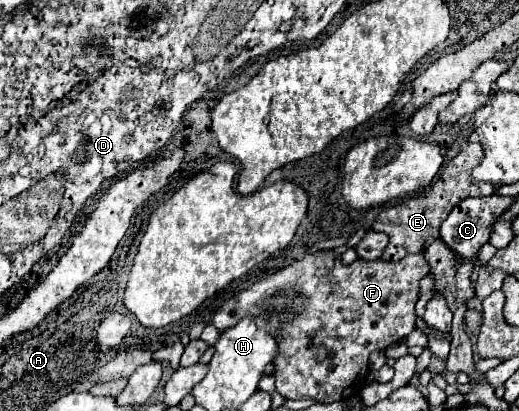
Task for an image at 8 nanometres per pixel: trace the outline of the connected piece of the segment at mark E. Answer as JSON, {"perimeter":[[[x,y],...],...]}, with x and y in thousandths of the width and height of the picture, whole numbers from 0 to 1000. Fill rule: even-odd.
{"perimeter":[[[906,350],[894,355],[875,389],[852,414],[852,423],[829,448],[825,462],[817,462],[813,472],[759,496],[759,501],[744,501],[721,535],[717,560],[724,564],[740,564],[748,569],[748,599],[740,603],[732,633],[751,633],[751,637],[767,637],[775,633],[782,618],[805,618],[817,613],[840,579],[844,579],[844,560],[848,560],[848,540],[855,540],[855,530],[867,521],[871,501],[879,501],[879,491],[886,491],[886,482],[902,482],[902,477],[944,477],[948,467],[960,462],[956,448],[940,448],[940,443],[909,443],[909,409],[921,404],[921,394],[933,384],[929,355],[925,350]]]}

